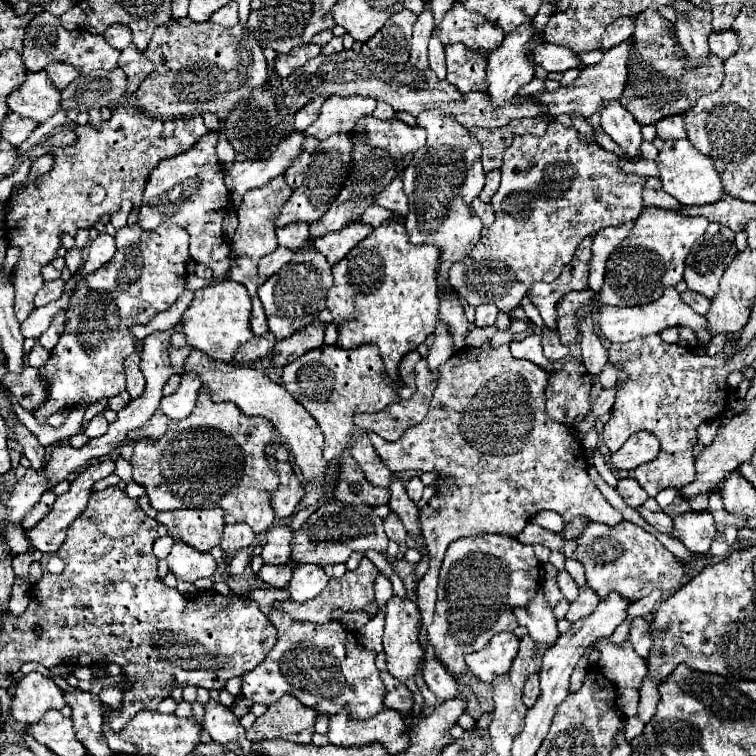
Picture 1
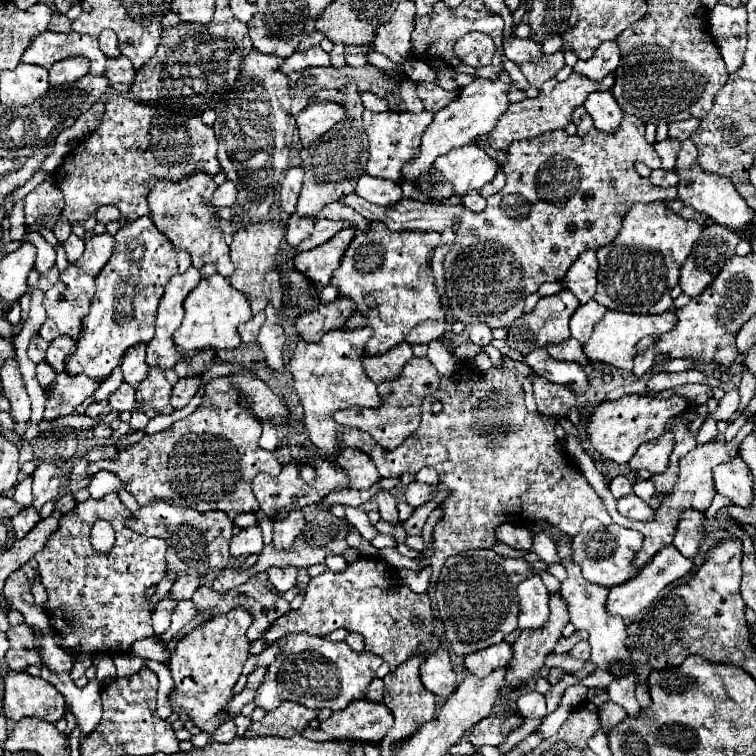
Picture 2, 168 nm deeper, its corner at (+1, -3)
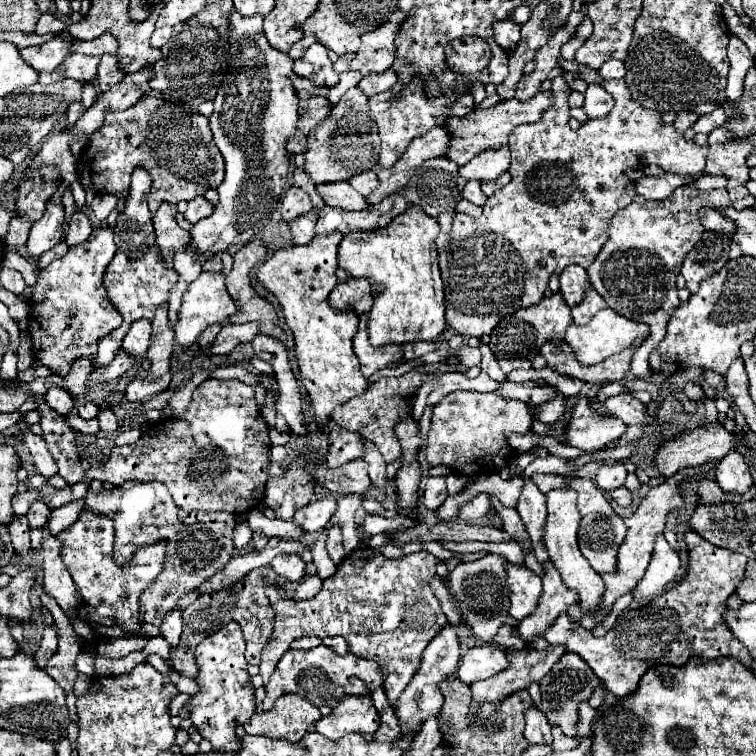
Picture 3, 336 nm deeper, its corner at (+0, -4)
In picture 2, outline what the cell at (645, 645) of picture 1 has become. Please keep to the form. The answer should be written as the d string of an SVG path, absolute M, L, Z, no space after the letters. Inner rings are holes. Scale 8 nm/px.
M633 675L619 679L619 681L613 681L609 685L607 693L609 693L609 699L619 703L629 715L637 715L641 711L639 703L635 701L635 677Z

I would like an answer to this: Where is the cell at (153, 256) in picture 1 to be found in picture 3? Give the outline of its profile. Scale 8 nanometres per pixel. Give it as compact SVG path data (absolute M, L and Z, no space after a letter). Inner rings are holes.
M136 168L132 174L132 186L130 186L130 196L126 200L126 208L118 216L118 222L114 228L114 242L116 242L118 250L106 268L104 288L108 292L110 302L116 306L116 310L122 316L122 324L116 330L112 330L112 334L100 338L98 354L96 354L96 358L92 358L94 370L108 366L108 362L112 362L112 358L116 358L116 354L120 350L120 342L126 336L126 332L130 330L132 322L140 320L140 318L152 320L156 308L168 300L170 288L178 282L176 270L164 266L164 262L160 258L160 250L156 250L152 212L148 210L148 204L146 204L150 184L152 184L152 180L150 180L148 172L144 168Z

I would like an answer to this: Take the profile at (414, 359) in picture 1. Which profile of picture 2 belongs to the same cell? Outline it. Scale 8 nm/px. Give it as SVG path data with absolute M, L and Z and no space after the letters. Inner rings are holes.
M403 341L395 347L391 347L383 355L371 357L371 355L363 353L363 367L365 367L365 373L371 381L377 381L377 383L379 381L393 381L411 357L413 357L411 345Z

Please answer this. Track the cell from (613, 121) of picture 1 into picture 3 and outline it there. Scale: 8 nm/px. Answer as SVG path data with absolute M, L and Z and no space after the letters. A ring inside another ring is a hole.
M588 84L586 100L584 100L584 112L588 118L604 118L614 106L614 98L600 88L600 84Z

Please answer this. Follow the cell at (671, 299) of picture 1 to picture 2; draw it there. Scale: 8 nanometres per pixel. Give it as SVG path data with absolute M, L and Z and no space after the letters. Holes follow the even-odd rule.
M607 311L603 319L595 323L589 341L583 345L583 353L587 355L589 361L601 361L601 363L615 365L623 371L631 371L637 343L647 335L663 335L671 331L673 325L675 325L673 311L665 315L629 315L619 311Z

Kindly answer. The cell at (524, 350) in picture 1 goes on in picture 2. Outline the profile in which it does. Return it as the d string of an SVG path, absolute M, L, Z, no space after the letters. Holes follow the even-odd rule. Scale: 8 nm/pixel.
M535 349L525 357L525 363L539 375L551 383L571 387L573 393L583 393L589 387L589 377L579 363L571 361L557 361L553 359L547 349Z

